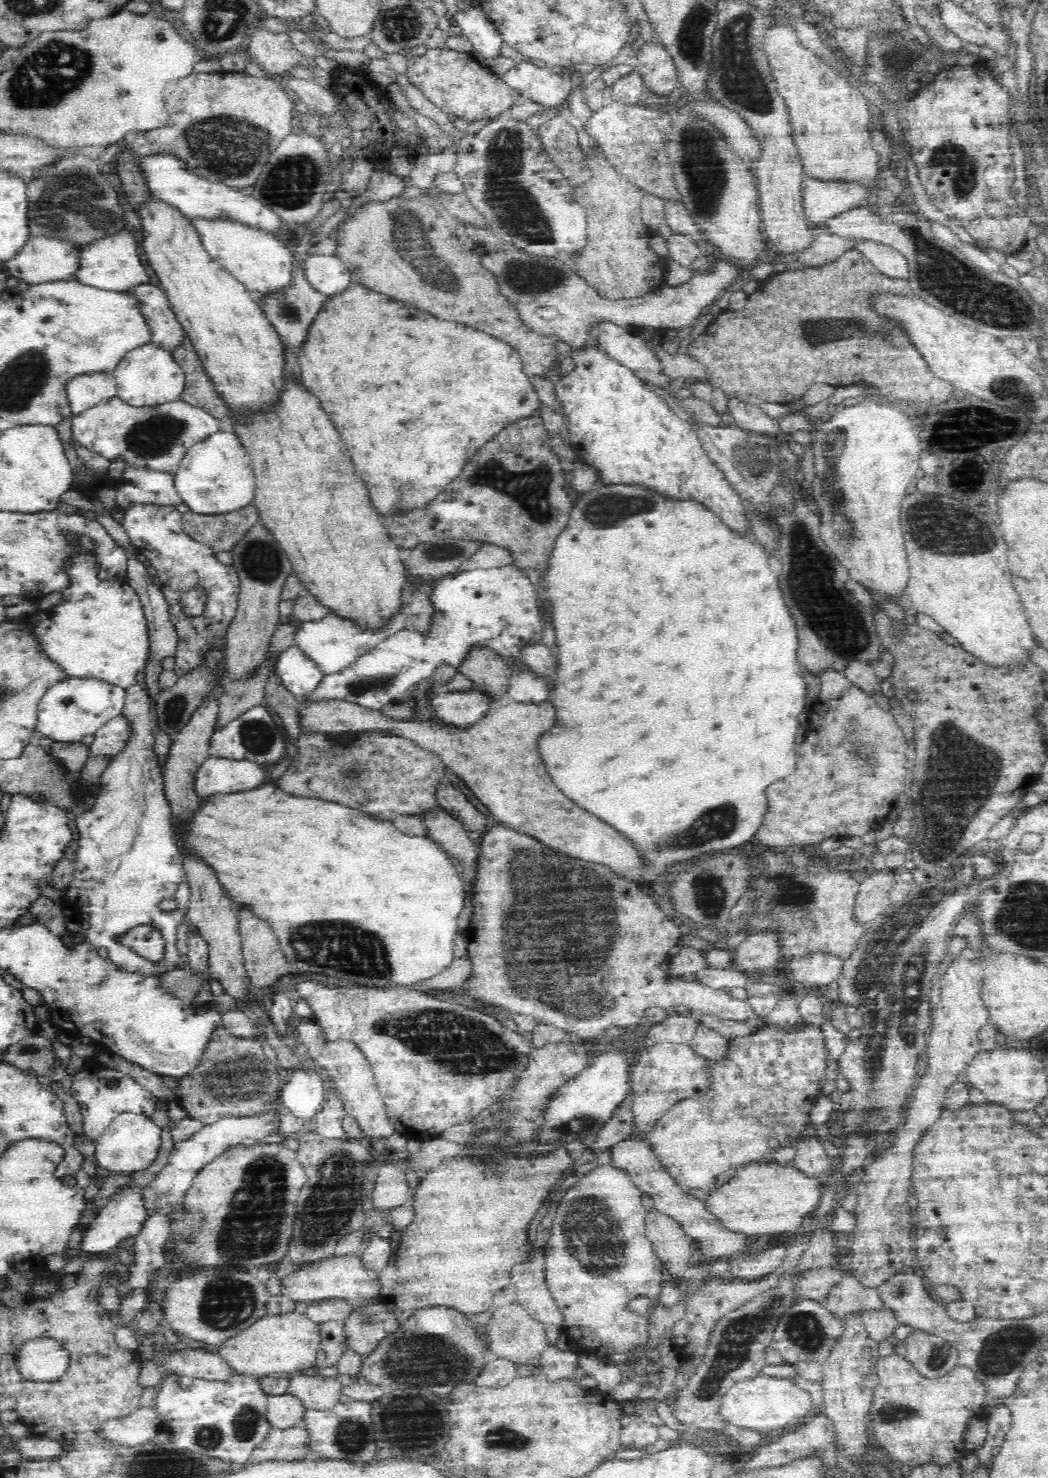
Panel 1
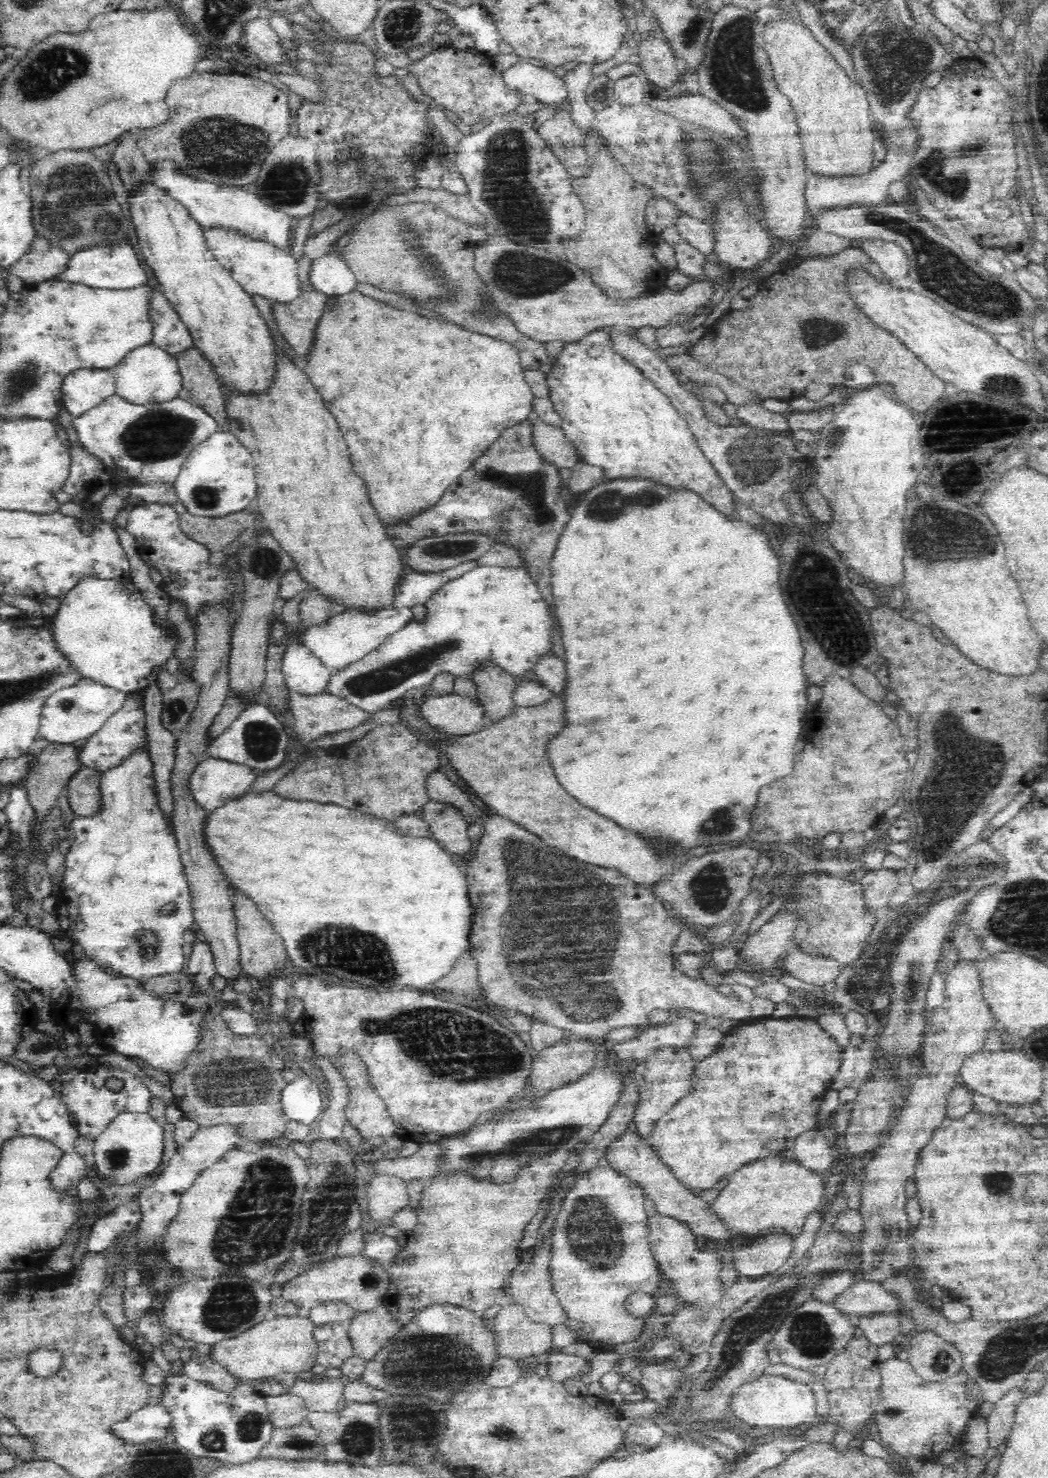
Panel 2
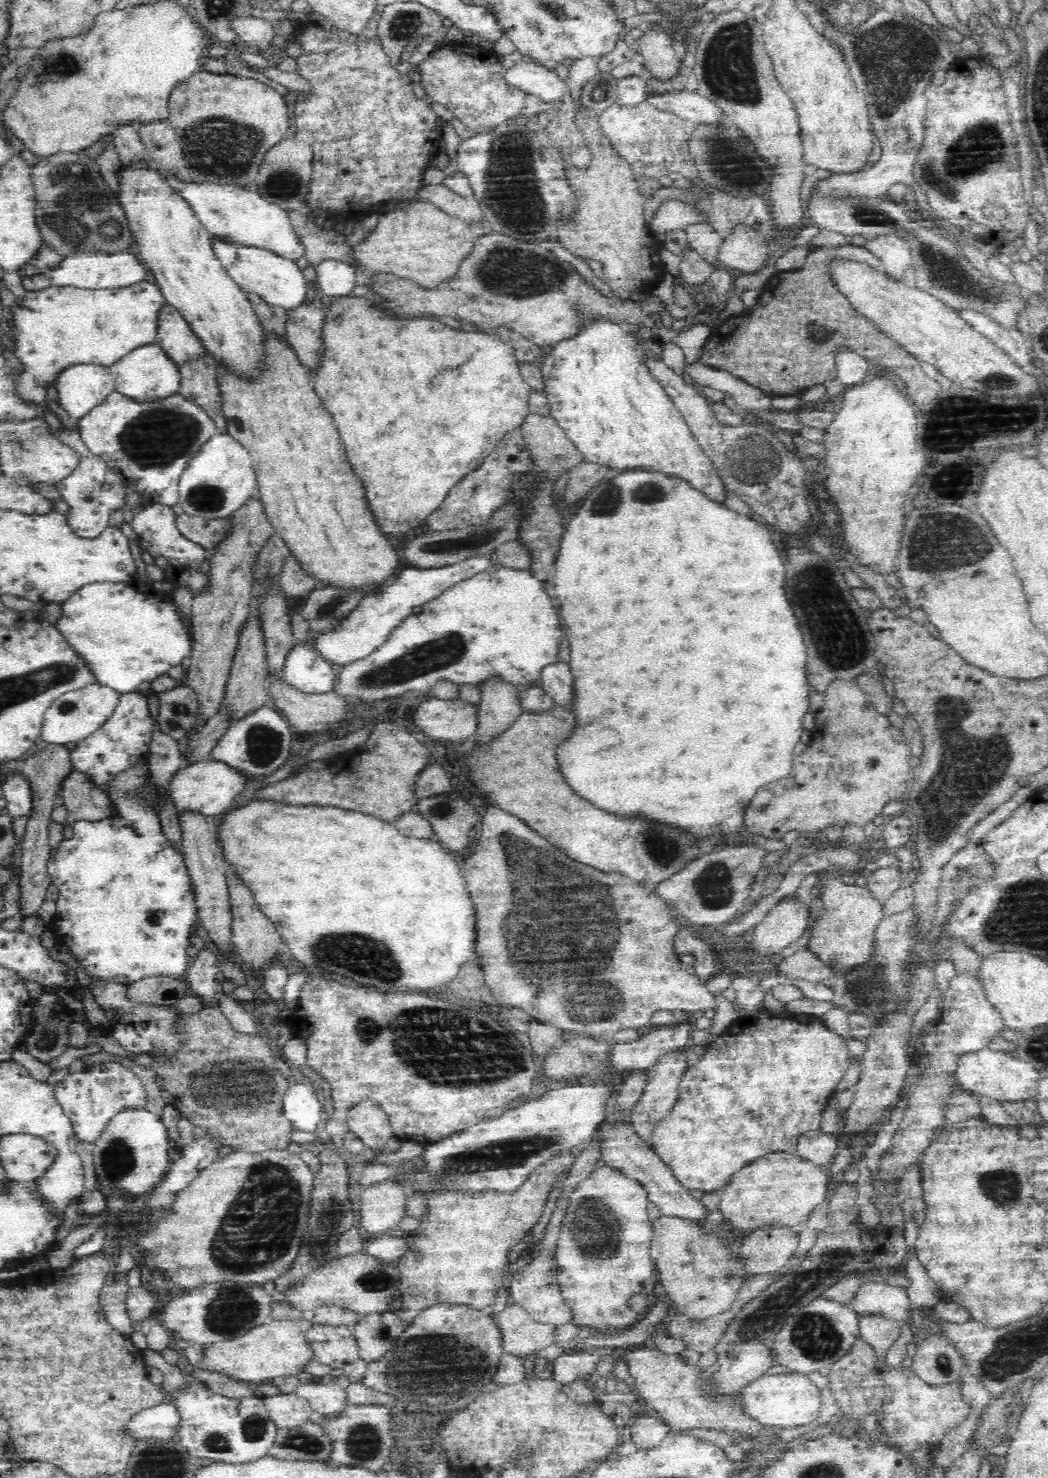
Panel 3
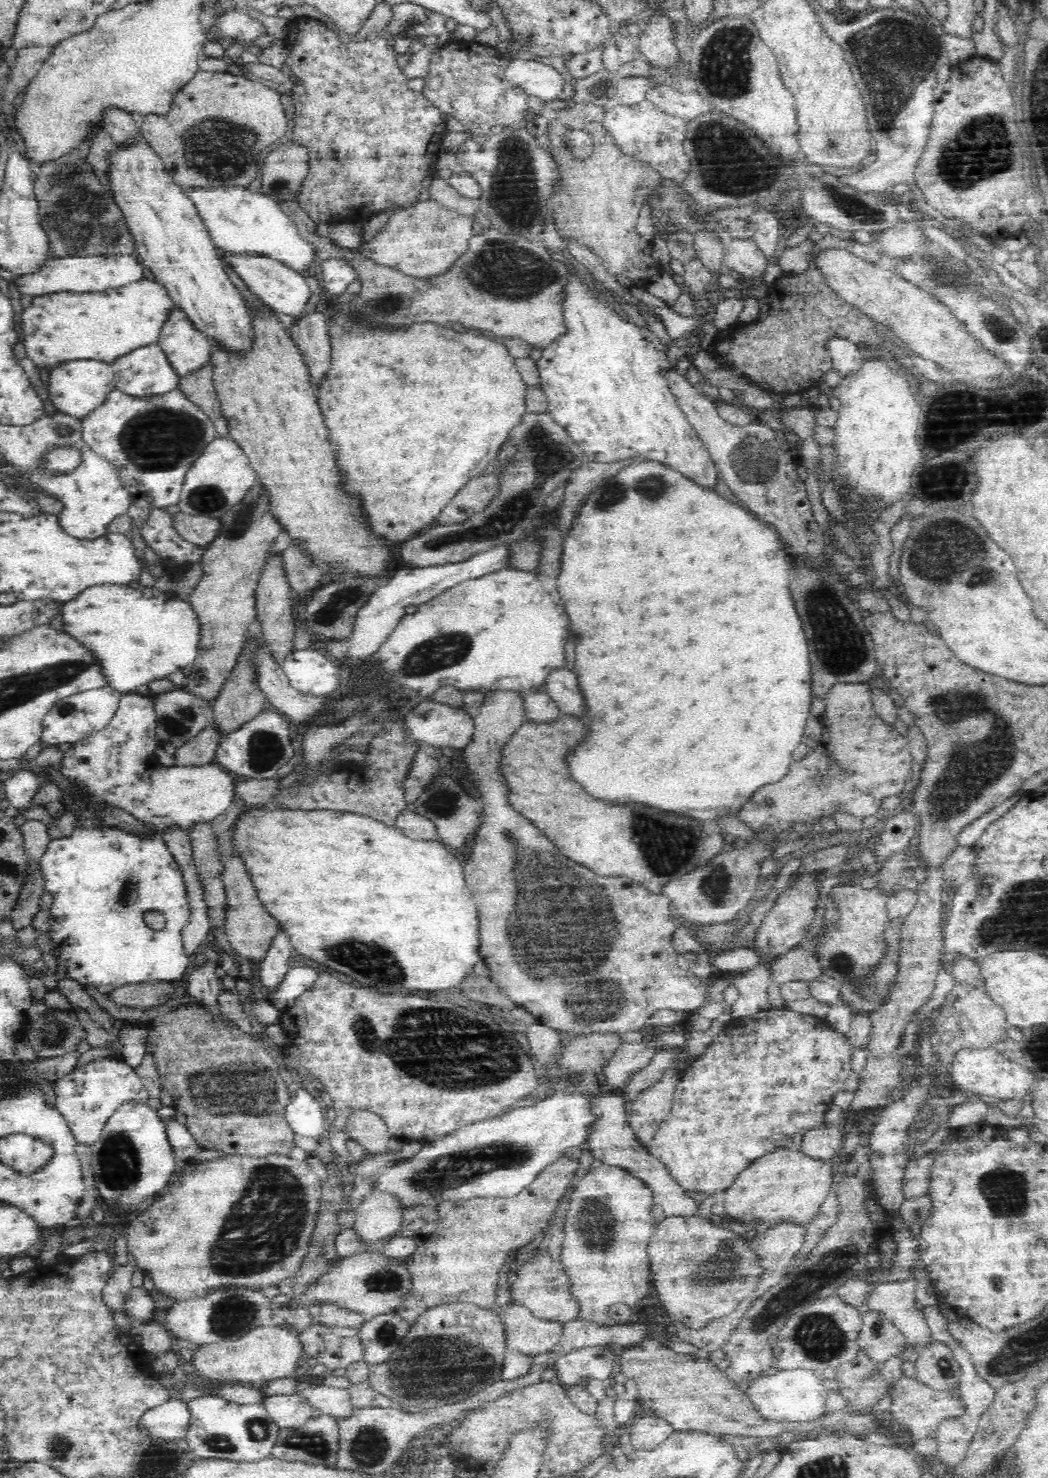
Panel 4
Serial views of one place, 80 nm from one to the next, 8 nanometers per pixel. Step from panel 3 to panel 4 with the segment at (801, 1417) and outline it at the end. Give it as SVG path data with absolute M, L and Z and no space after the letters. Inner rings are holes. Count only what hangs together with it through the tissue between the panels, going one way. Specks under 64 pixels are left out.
M803 1368L780 1371L761 1376L750 1383L746 1396L755 1411L768 1422L810 1423L825 1412L825 1402L830 1391L826 1389L820 1373Z

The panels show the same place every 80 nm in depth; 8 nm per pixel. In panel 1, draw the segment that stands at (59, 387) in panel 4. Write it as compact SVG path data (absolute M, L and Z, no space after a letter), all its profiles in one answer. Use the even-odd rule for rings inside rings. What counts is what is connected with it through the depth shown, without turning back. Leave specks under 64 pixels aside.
M109 373L76 376L68 382L66 390L67 400L75 415L117 396L114 375Z

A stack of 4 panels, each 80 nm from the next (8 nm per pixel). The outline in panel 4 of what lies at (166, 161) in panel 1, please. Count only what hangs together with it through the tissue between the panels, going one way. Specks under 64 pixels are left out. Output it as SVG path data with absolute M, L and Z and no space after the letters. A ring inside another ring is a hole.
M243 186L190 187L185 193L194 203L216 247L237 253L260 253L281 260L302 274L308 270L311 275L316 275L319 268L311 268L314 258L312 247L301 240L296 225L277 201L262 193L250 192Z

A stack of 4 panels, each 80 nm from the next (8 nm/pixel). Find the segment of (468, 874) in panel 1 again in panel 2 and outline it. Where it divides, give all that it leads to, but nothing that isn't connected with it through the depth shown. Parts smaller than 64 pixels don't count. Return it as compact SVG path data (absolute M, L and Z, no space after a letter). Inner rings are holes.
M431 800L418 814L428 823L431 837L447 853L464 856L472 850L469 824L453 806Z

